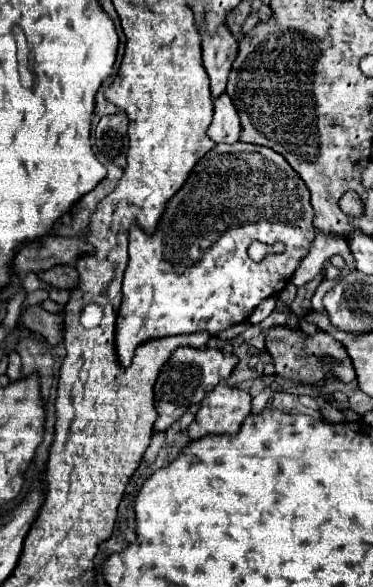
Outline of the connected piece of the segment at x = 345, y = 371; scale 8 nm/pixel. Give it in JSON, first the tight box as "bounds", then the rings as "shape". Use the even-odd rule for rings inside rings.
{"bounds":[266,327,356,385],"shape":[[[274,327],[266,335],[268,335],[266,349],[272,357],[276,373],[284,379],[310,383],[310,385],[316,385],[318,381],[322,381],[326,377],[336,377],[344,383],[350,383],[356,379],[356,373],[354,373],[354,367],[352,367],[352,361],[350,361],[346,349],[340,347],[340,343],[332,339],[332,335],[318,331],[314,337],[308,337],[308,335],[300,335],[294,329],[288,329],[288,327]]]}

